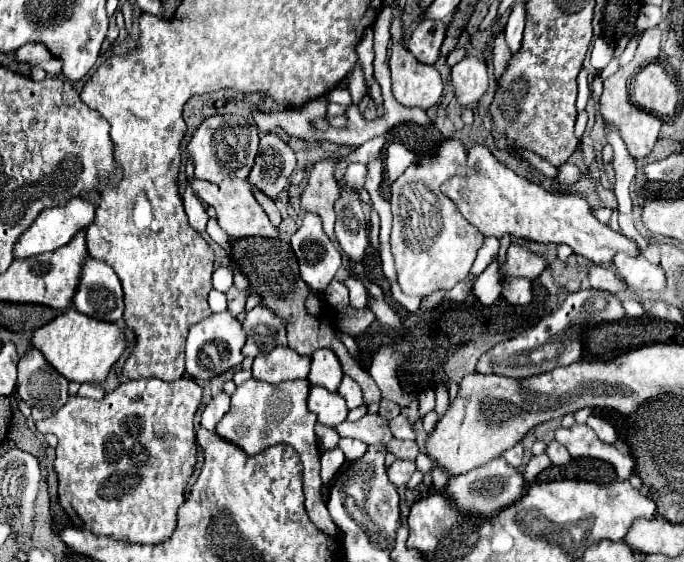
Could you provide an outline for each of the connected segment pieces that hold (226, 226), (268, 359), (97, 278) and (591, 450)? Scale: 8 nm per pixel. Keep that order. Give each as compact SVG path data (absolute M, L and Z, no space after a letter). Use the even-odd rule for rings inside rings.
M191 178L185 180L185 186L189 186L193 190L193 194L201 200L207 202L209 206L215 208L217 212L217 220L221 224L221 228L233 236L233 238L245 238L245 236L267 236L267 238L279 238L279 228L275 228L267 214L261 210L261 206L257 204L257 200L253 198L251 186L245 180L223 180L221 186L209 184L205 180L199 178Z
M289 346L273 348L265 356L257 356L253 362L253 378L269 382L269 384L281 384L285 380L299 380L307 378L311 358L297 354Z
M89 258L73 306L85 316L119 322L123 318L123 290L117 274L99 260Z
M573 424L571 428L557 428L555 440L569 450L571 458L589 456L613 464L619 480L627 480L635 468L635 460L631 456L621 454L613 444L601 442L597 434L585 424Z

